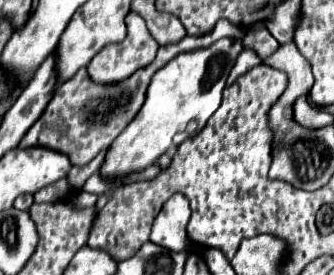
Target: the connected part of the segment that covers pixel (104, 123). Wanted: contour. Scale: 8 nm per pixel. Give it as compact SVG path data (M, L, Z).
M220 19L214 29L202 37L184 37L178 43L164 45L158 49L156 59L146 67L122 81L122 85L94 85L88 77L88 71L82 67L74 77L70 77L66 83L62 83L42 117L28 129L28 133L20 141L20 149L26 147L46 147L54 149L58 153L66 153L72 161L72 165L86 165L90 163L102 149L110 147L110 143L124 131L124 127L136 117L140 107L144 105L146 89L150 85L152 75L162 69L172 57L180 55L182 51L198 49L198 47L208 47L214 41L222 37L232 37L232 39L242 39L246 35L244 27L236 27L226 19Z

